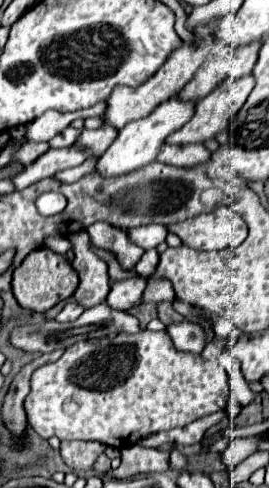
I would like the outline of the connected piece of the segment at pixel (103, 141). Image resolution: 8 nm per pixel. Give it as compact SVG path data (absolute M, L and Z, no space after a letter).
M101 126L97 130L83 128L75 144L81 146L83 150L89 150L89 156L99 158L111 146L113 138L117 138L117 130L111 126Z

